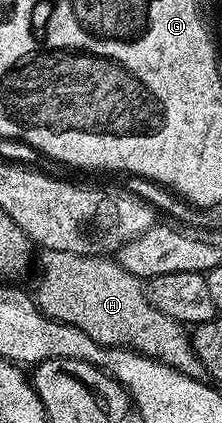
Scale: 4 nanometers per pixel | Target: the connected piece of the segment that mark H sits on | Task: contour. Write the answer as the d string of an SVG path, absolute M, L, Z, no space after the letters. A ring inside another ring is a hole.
M44 250L41 257L41 282L35 300L48 317L79 327L101 345L134 349L156 361L167 363L183 375L206 380L203 363L195 355L186 326L180 321L155 311L145 294L145 285L108 256L84 257L67 251Z

